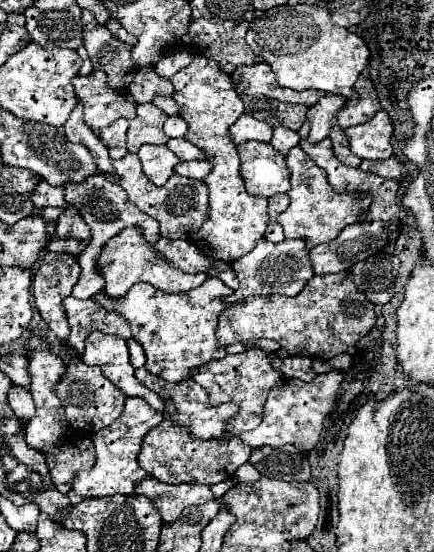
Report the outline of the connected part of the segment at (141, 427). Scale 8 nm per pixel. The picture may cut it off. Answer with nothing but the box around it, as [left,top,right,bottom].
[73,397,165,497]

